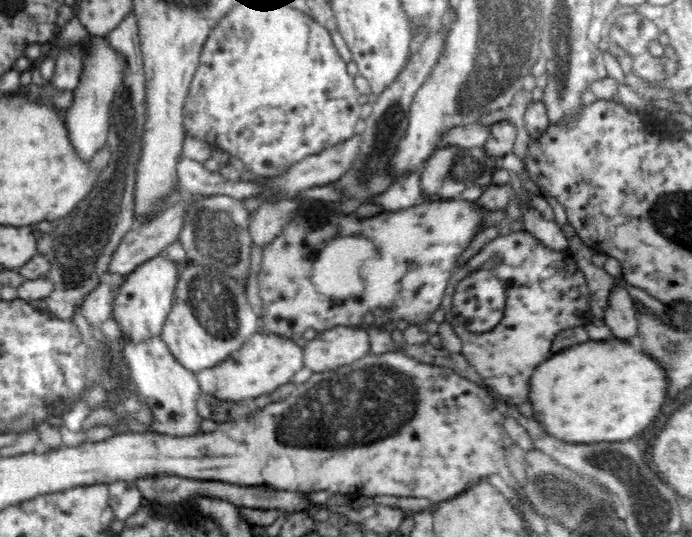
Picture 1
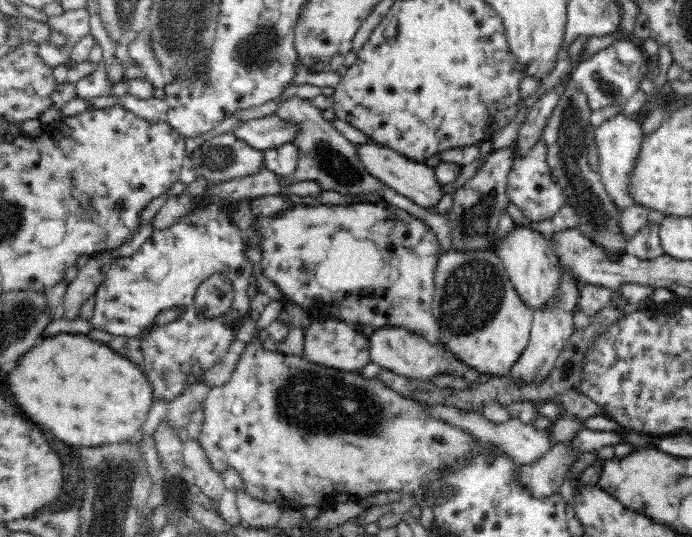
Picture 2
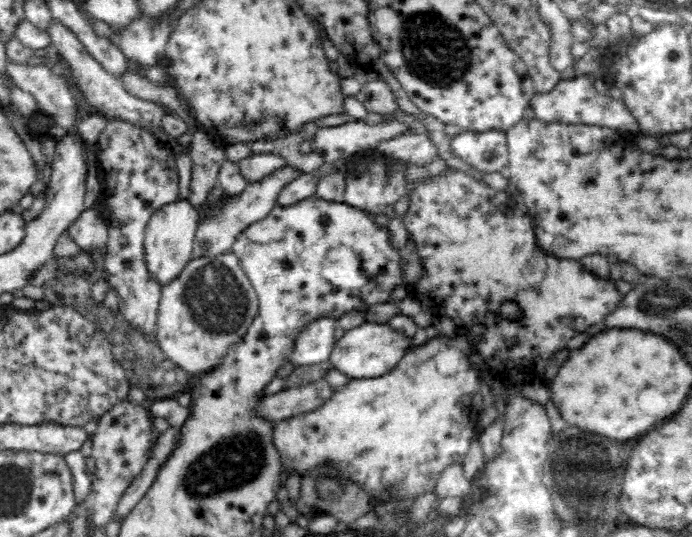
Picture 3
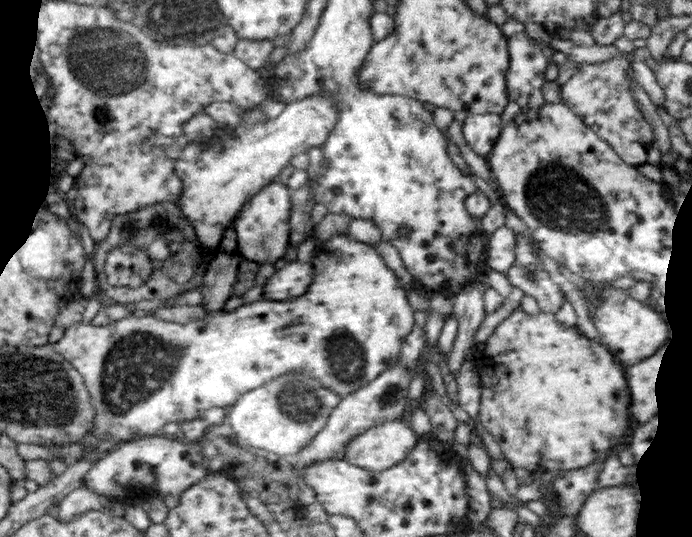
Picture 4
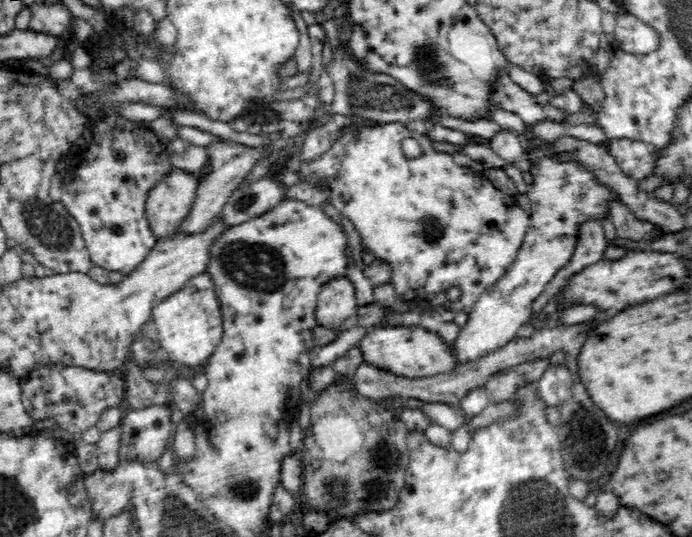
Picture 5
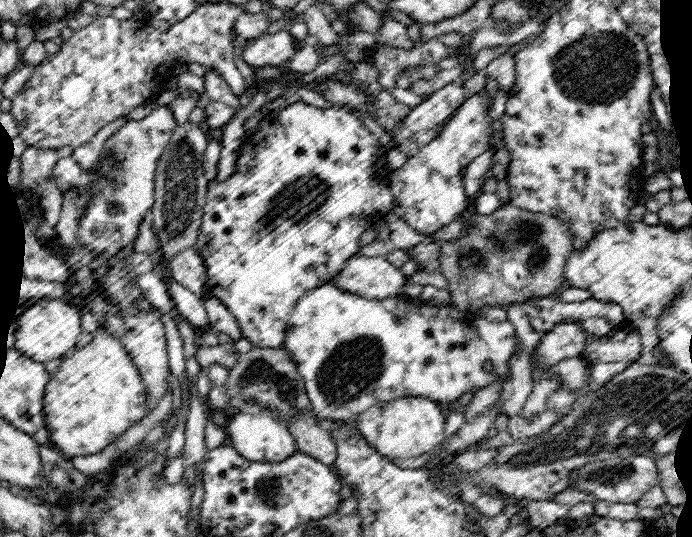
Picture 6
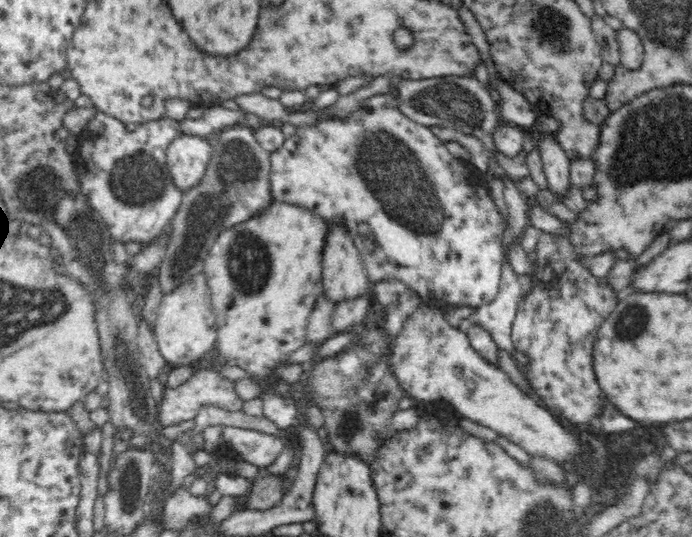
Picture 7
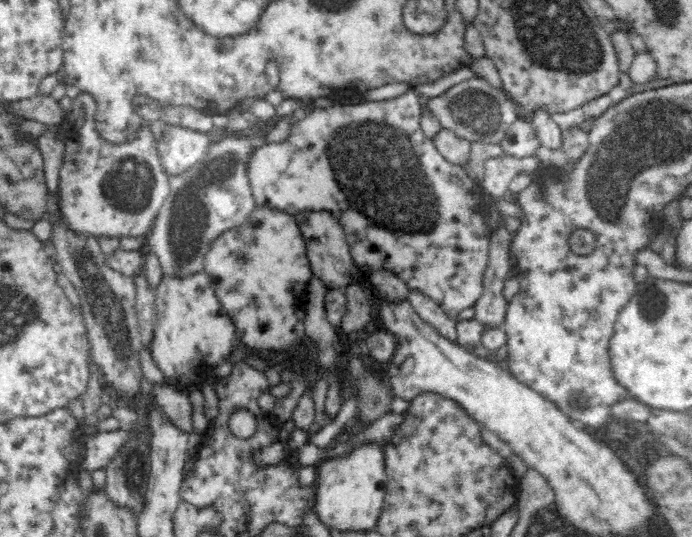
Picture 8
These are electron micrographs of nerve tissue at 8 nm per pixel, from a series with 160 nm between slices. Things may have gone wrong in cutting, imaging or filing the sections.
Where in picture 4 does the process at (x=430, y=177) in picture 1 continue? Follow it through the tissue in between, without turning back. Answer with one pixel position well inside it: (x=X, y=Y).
(x=480, y=130)

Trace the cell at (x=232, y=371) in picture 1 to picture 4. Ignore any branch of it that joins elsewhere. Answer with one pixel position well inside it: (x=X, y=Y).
(x=289, y=281)

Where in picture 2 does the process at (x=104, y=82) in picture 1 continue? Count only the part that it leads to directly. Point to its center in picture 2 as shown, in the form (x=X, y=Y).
(x=617, y=141)

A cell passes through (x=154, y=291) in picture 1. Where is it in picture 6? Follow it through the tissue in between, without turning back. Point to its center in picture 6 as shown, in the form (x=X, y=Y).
(x=257, y=435)

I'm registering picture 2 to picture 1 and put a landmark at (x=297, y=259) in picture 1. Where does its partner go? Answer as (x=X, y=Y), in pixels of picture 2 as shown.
(x=388, y=252)

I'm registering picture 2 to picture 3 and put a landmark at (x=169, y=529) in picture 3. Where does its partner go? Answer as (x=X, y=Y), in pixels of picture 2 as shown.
(x=522, y=529)

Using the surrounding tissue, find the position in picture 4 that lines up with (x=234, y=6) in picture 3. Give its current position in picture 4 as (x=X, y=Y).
(x=597, y=403)

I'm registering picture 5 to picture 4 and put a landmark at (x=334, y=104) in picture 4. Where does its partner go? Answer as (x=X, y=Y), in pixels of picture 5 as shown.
(x=513, y=291)

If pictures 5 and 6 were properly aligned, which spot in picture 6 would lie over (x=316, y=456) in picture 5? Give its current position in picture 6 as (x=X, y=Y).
(x=531, y=300)

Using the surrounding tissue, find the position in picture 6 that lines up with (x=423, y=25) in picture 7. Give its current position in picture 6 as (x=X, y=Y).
(x=104, y=187)

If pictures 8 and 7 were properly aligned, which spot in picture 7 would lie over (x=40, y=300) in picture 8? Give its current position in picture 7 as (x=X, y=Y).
(x=44, y=302)

